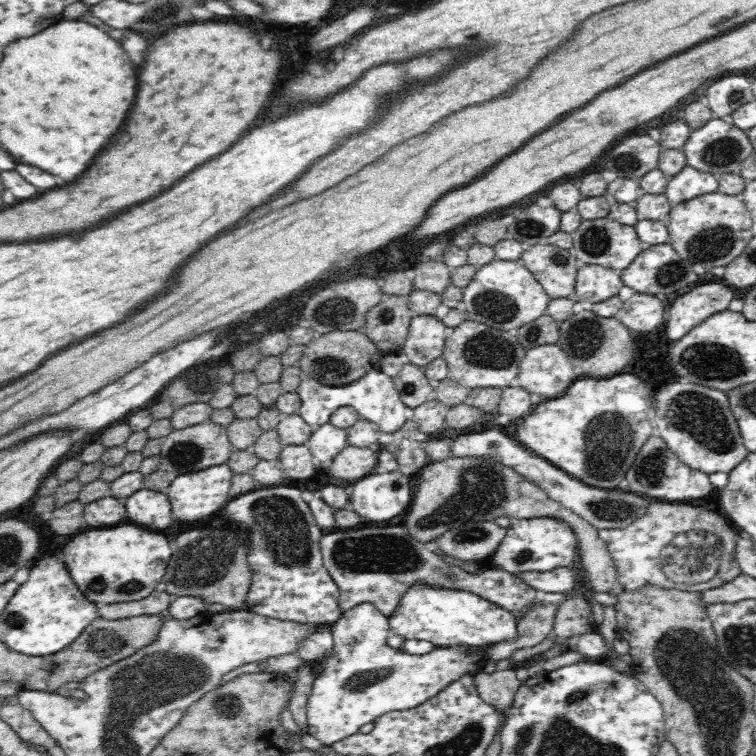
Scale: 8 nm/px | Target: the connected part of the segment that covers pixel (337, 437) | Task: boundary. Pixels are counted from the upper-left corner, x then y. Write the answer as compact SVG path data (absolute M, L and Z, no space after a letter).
M329 422L314 429L313 433L304 442L313 454L314 460L331 461L347 443L347 429L341 429Z

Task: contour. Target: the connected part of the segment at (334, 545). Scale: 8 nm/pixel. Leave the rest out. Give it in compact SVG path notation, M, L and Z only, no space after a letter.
M400 526L336 530L324 534L319 543L324 566L332 581L339 586L338 607L342 614L362 603L370 603L390 618L401 598L414 585L474 593L513 613L522 611L538 598L538 591L534 587L505 570L485 567L468 572L446 563L444 557L434 553L427 544L410 536L406 528Z

